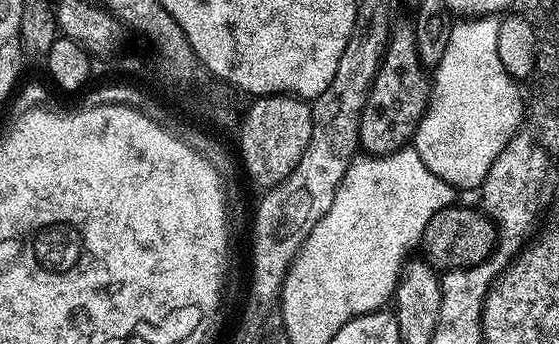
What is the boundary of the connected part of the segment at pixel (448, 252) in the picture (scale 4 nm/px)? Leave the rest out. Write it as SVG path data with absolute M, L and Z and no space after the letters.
M452 205L439 209L439 211L431 217L426 228L423 229L419 247L425 250L425 252L423 252L423 258L434 271L444 273L446 271L458 271L459 269L474 267L483 262L483 260L493 252L494 247L497 245L497 225L484 211L478 209L476 206L473 207L458 207L458 205Z

